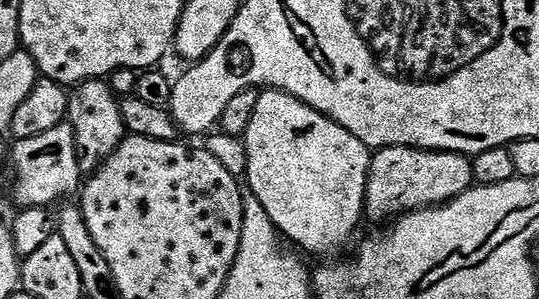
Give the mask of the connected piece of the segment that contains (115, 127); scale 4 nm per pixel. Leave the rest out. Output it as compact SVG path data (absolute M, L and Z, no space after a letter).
M94 78L80 82L70 91L67 99L67 122L73 128L80 175L90 176L117 150L128 137L125 120L119 108L120 99L111 88L110 81Z

